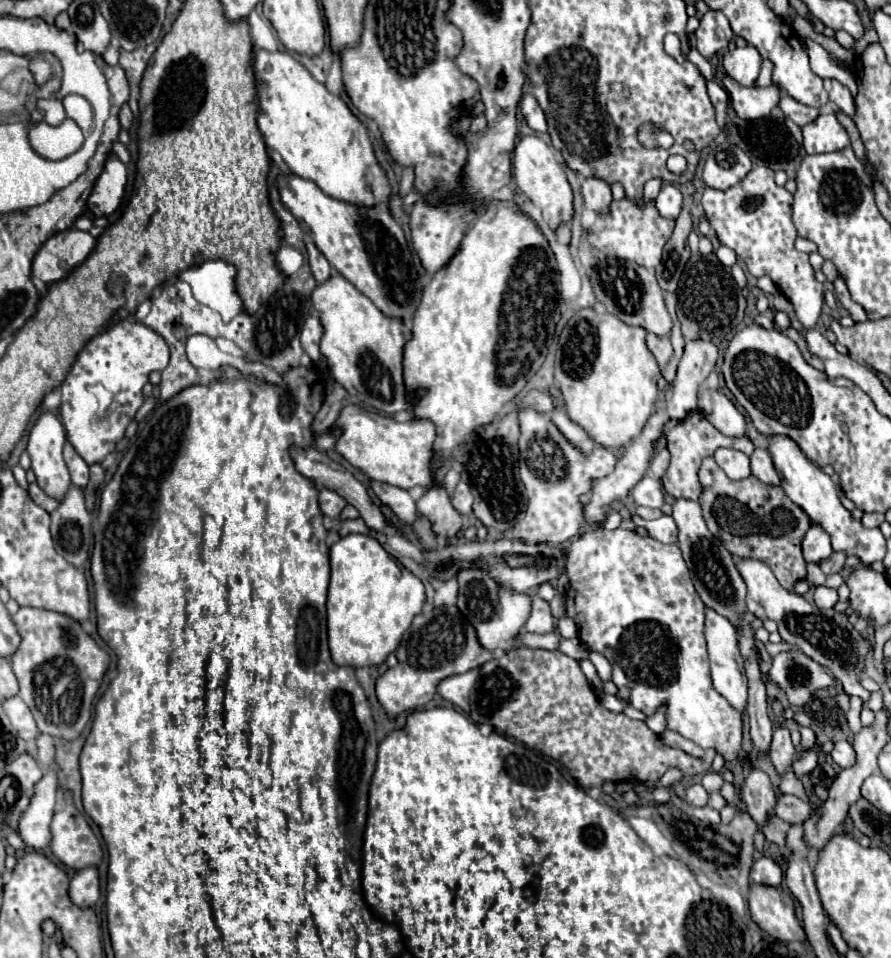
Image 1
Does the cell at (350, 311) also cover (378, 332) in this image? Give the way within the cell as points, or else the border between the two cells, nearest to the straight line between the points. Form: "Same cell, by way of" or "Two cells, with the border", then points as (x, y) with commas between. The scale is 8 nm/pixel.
Same cell, by way of (361, 328)

